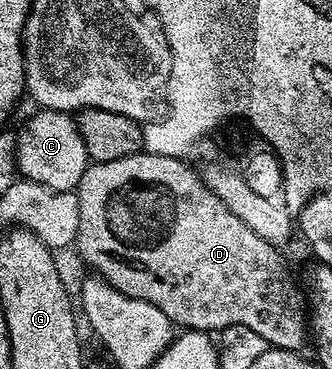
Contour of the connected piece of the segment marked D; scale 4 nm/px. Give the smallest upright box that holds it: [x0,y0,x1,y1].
[74,151,310,352]

